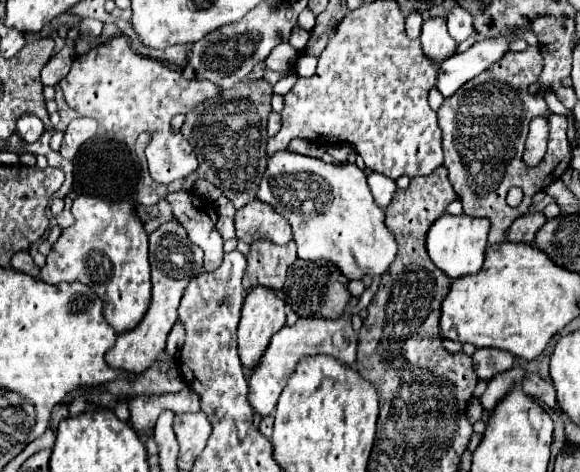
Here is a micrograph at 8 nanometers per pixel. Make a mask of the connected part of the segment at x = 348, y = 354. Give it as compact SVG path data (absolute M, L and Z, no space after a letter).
M358 307L347 309L346 315L340 317L338 321L332 319L298 319L292 327L284 325L278 333L274 333L268 349L260 357L258 365L252 369L248 377L248 401L256 413L262 417L270 415L276 407L276 401L288 381L288 377L294 373L296 361L300 361L302 355L318 355L326 353L332 357L338 357L346 365L352 365L356 361L356 333L352 329L351 318L358 315L360 310L367 307Z

